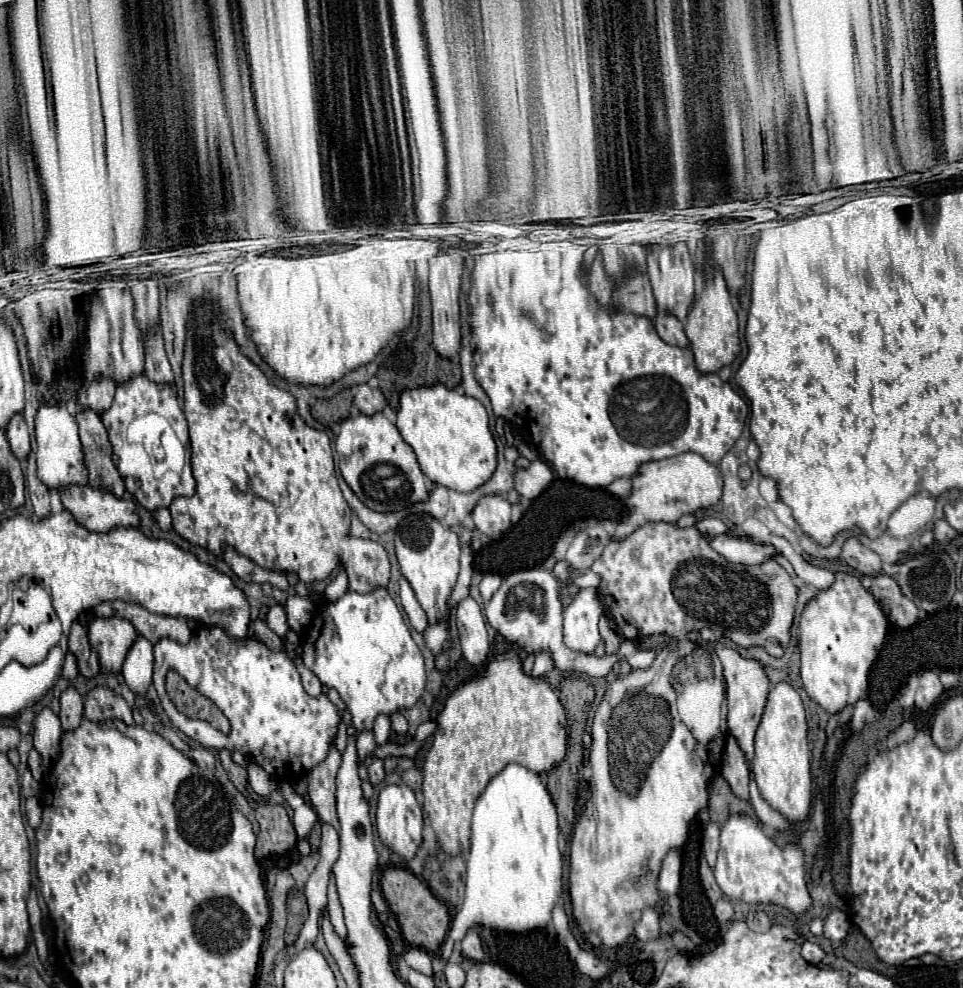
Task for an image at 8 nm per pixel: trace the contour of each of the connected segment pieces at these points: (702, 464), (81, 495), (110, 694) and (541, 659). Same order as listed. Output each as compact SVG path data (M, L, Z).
M684 452L674 458L646 462L640 466L640 472L632 480L632 494L626 500L630 512L616 526L614 538L622 540L646 522L676 522L684 514L714 506L722 496L722 486L724 480L720 468L694 452Z
M70 484L60 488L60 500L74 520L90 532L108 532L118 526L138 526L134 502L120 500L110 492Z
M96 686L86 694L84 702L84 716L92 722L102 722L108 718L118 718L124 724L134 724L132 710L126 700L110 688Z
M540 652L536 654L536 662L534 662L534 676L542 676L542 674L548 674L550 670L554 668L554 660L550 660L550 652Z

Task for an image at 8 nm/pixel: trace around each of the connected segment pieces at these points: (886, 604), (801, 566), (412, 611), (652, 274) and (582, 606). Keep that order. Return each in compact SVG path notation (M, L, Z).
M886 574L862 576L862 586L872 592L872 596L880 602L880 606L894 624L898 624L900 628L910 628L916 624L918 608L912 600L906 600L894 578Z
M772 536L770 544L774 544L774 546L780 550L780 554L790 560L790 564L792 564L794 570L796 570L796 574L798 574L806 584L814 586L816 590L826 590L826 588L834 582L834 574L832 574L830 570L824 570L824 568L818 568L818 566L808 564L808 562L802 558L802 554L792 548L792 544L790 544L788 540L778 538L778 536Z
M400 578L400 600L402 600L404 612L406 612L412 628L418 630L418 632L424 632L426 626L428 626L426 612L422 612L422 606L418 604L414 590L410 588L410 584L406 584L406 578Z
M684 242L666 248L666 246L648 246L648 278L654 288L654 296L658 302L658 308L674 314L680 322L686 322L688 310L694 300L694 266L688 254L688 248Z
M580 590L570 602L570 606L564 608L564 644L576 652L592 654L600 642L600 616L602 600L598 590Z

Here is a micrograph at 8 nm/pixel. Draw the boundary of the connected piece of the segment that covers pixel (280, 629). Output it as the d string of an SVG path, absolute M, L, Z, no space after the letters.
M272 606L266 614L266 624L270 630L274 630L280 638L284 638L288 634L288 624L286 624L286 614L282 606Z

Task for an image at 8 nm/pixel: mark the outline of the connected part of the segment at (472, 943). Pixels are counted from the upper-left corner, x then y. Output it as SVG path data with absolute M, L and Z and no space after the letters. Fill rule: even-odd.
M468 930L468 934L462 938L462 954L476 962L482 960L482 944L476 930Z

